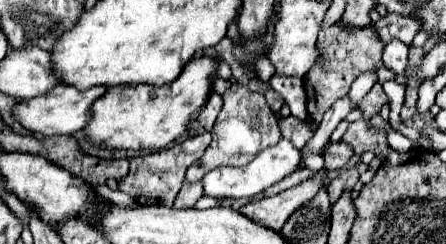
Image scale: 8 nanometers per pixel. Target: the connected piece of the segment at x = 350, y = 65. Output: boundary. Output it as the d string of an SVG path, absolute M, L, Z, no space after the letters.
M336 22L328 28L322 28L318 34L318 44L324 50L324 62L314 66L306 78L304 78L304 88L308 94L308 114L310 118L318 124L324 116L324 112L340 98L344 98L350 90L350 84L366 72L378 72L380 68L384 68L382 62L382 40L378 38L378 34L374 34L372 26L366 28L358 28L358 30L346 30L346 26L342 26L342 22Z

